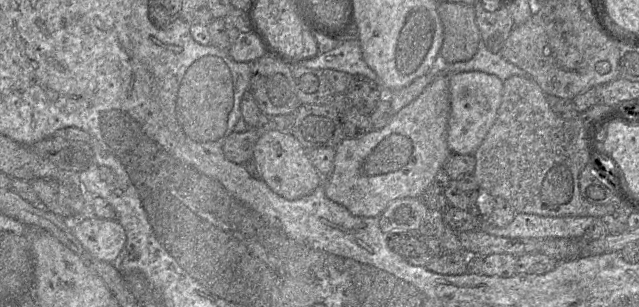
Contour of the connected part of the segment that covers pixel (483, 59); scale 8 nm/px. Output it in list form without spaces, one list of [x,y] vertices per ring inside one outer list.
[[[482,41],[479,42],[476,54],[466,62],[438,64],[439,74],[451,76],[454,73],[480,71],[496,75],[503,82],[511,76],[529,77],[516,65],[504,59],[499,53],[492,53]]]

